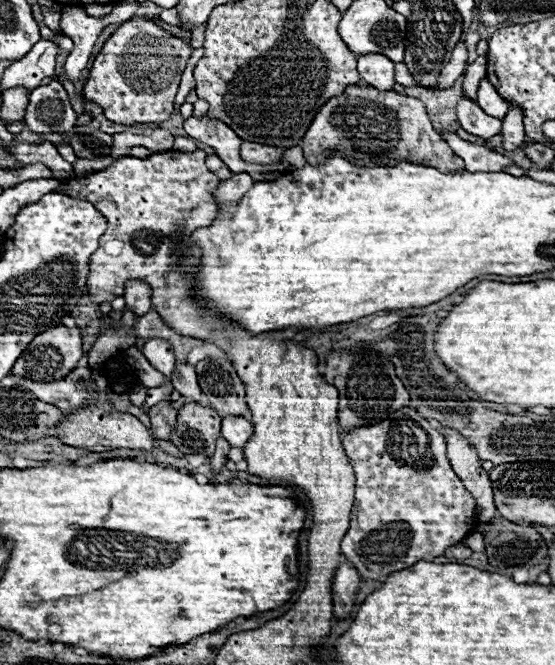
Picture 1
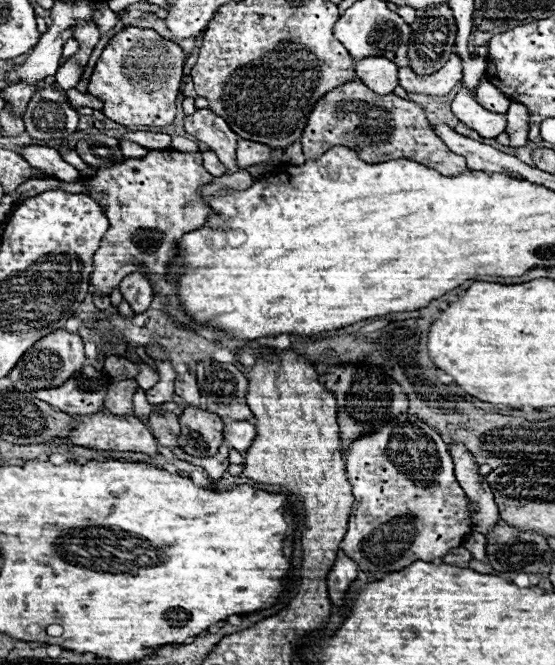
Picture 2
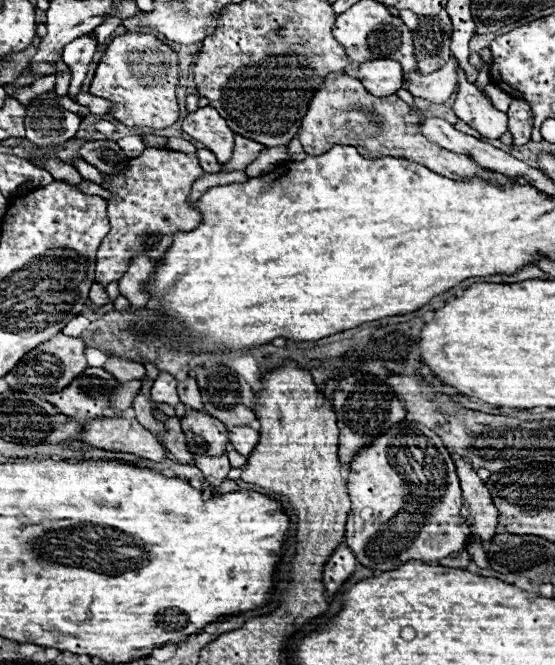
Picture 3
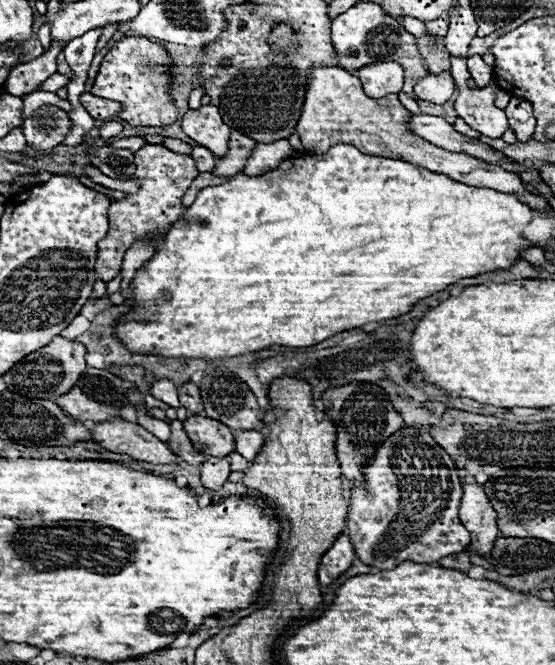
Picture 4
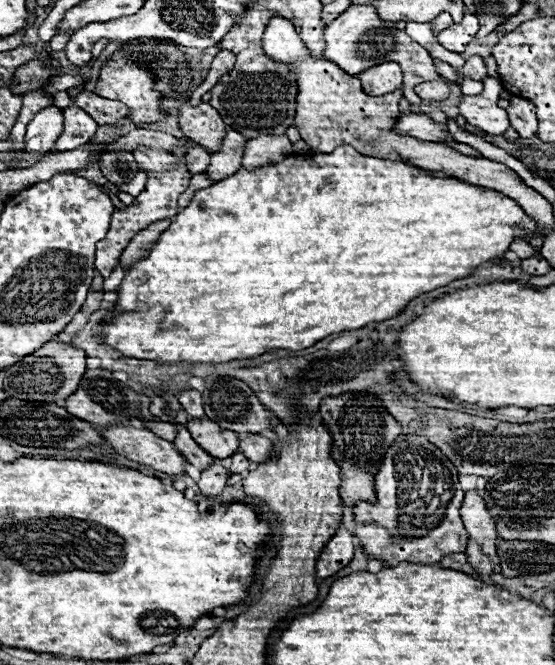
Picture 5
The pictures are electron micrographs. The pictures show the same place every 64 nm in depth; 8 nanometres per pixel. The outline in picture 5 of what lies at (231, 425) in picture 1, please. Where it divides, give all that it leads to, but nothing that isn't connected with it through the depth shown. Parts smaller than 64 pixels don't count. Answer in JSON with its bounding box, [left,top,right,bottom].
[238,434,272,462]

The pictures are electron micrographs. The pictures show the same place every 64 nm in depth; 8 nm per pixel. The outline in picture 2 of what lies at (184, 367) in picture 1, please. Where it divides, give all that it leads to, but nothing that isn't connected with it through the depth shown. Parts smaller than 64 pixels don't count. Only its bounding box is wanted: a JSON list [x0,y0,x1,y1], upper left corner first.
[174,370,200,406]

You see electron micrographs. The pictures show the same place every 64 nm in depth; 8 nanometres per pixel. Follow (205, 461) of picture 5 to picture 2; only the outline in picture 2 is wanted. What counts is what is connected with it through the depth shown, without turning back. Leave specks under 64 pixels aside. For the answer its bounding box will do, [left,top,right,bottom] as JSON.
[150,412,180,448]

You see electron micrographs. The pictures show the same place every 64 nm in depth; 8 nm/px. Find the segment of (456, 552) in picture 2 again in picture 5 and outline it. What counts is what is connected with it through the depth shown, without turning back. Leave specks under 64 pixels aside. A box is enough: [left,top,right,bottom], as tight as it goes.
[440,552,472,574]

